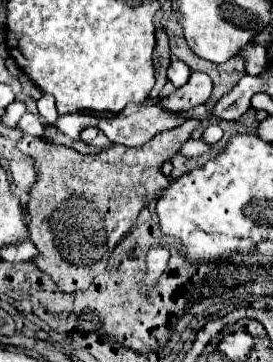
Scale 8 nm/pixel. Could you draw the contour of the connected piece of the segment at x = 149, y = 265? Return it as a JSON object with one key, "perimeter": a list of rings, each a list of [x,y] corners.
{"perimeter":[[[162,245],[152,247],[148,251],[148,257],[146,257],[146,269],[148,269],[148,273],[146,273],[146,281],[144,281],[146,287],[154,287],[156,285],[158,277],[166,269],[168,257],[170,257],[170,249],[168,247],[162,247]]]}

